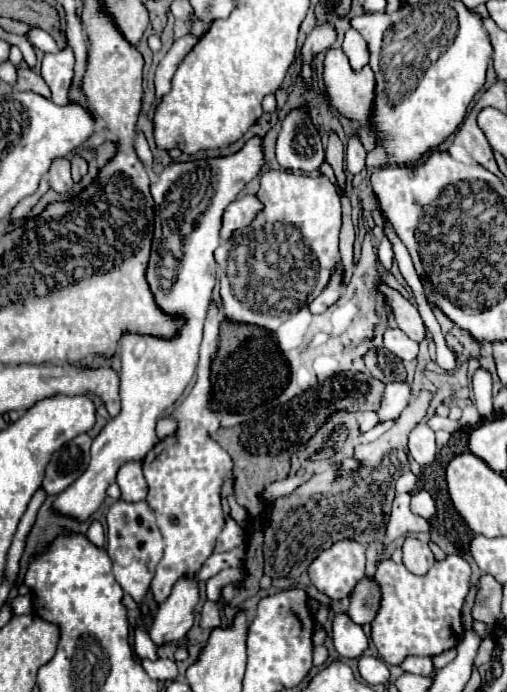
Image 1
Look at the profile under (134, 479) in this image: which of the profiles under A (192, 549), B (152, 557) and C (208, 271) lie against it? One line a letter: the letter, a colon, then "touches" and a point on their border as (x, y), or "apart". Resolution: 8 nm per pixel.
A: touches (145, 479)
B: touches (132, 501)
C: touches (123, 464)

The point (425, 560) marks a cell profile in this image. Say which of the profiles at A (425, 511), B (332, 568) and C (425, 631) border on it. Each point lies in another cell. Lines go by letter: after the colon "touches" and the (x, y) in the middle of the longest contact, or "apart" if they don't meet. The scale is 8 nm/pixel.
A: apart
B: apart
C: touches (417, 574)

